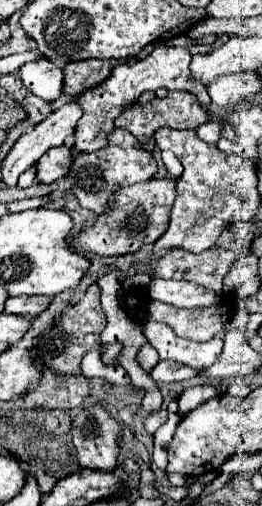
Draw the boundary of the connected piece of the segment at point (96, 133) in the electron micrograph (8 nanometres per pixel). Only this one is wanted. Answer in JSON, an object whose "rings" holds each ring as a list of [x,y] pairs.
{"rings":[[[156,47],[146,59],[138,61],[136,65],[118,65],[114,69],[114,75],[110,75],[110,79],[106,79],[106,83],[102,83],[102,87],[98,87],[98,91],[90,91],[90,95],[82,95],[82,99],[76,99],[78,103],[82,103],[82,119],[76,127],[76,141],[74,141],[74,149],[78,153],[82,151],[98,151],[102,147],[106,147],[108,135],[112,133],[114,128],[114,119],[121,115],[128,106],[133,105],[140,94],[145,91],[156,91],[158,89],[168,89],[171,91],[185,90],[194,94],[200,105],[208,111],[210,105],[210,97],[206,93],[206,87],[196,81],[190,73],[190,49],[188,47]]]}

